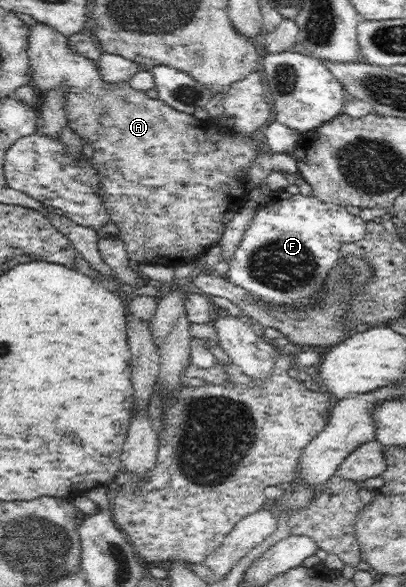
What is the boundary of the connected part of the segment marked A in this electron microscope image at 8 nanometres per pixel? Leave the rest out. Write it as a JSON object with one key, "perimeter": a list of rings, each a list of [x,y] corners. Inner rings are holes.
{"perimeter":[[[29,22],[27,54],[32,73],[31,77],[38,86],[40,92],[44,92],[40,98],[44,97],[48,94],[48,91],[52,91],[52,89],[65,89],[65,91],[69,91],[68,95],[66,95],[68,99],[66,99],[66,103],[64,103],[67,125],[70,126],[78,136],[82,137],[84,142],[90,143],[95,149],[90,160],[92,166],[98,171],[98,176],[100,176],[100,191],[98,192],[100,192],[100,196],[102,196],[102,202],[104,202],[104,207],[108,212],[109,220],[117,226],[117,229],[120,229],[120,237],[126,244],[130,259],[140,264],[162,264],[176,267],[177,265],[197,260],[199,255],[204,255],[210,247],[219,243],[226,229],[226,225],[232,221],[234,212],[248,200],[248,190],[245,190],[245,177],[248,174],[249,167],[254,164],[254,159],[260,152],[258,144],[252,140],[252,137],[245,136],[243,133],[238,133],[237,129],[230,127],[228,127],[228,131],[220,131],[215,125],[213,126],[211,124],[211,119],[208,120],[196,114],[190,115],[183,111],[176,111],[176,109],[170,107],[160,98],[148,98],[145,92],[132,89],[126,82],[106,84],[106,82],[100,78],[97,64],[91,59],[86,59],[83,55],[75,53],[67,44],[67,36],[46,23]]]}

